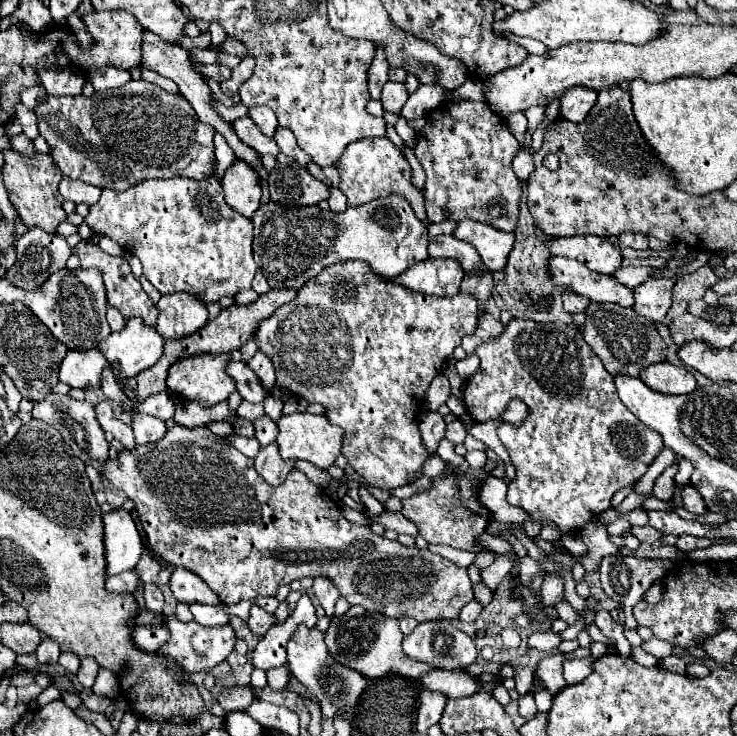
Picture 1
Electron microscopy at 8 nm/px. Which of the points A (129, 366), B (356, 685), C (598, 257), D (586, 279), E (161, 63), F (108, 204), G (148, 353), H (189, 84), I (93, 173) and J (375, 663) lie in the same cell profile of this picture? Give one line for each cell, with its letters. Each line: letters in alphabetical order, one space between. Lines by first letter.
A G
B
C
D
E H
F
I
J

